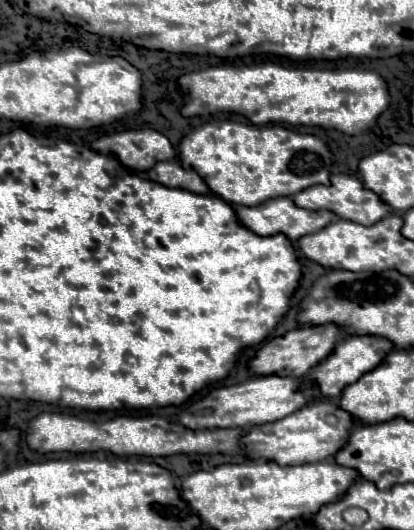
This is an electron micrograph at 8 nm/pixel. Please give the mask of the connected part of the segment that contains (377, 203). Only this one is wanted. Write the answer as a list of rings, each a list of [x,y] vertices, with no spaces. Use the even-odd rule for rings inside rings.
[[[347,173],[332,174],[327,186],[315,184],[315,186],[309,186],[309,188],[297,192],[293,196],[293,202],[305,210],[329,210],[335,216],[357,222],[357,224],[375,224],[377,220],[381,220],[383,216],[387,216],[391,212],[391,208],[375,192],[363,188],[359,177]]]

